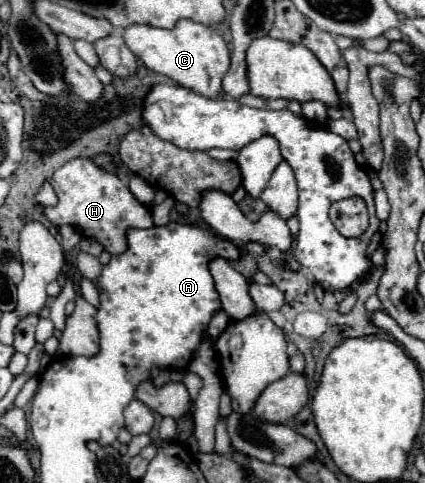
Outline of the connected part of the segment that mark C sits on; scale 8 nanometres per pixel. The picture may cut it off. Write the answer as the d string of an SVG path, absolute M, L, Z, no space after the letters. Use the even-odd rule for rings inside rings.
M178 21L174 29L152 29L148 25L132 25L124 29L124 41L144 65L160 75L170 77L178 85L194 91L196 95L218 99L222 97L222 79L230 65L230 53L224 39L208 25L196 21Z

